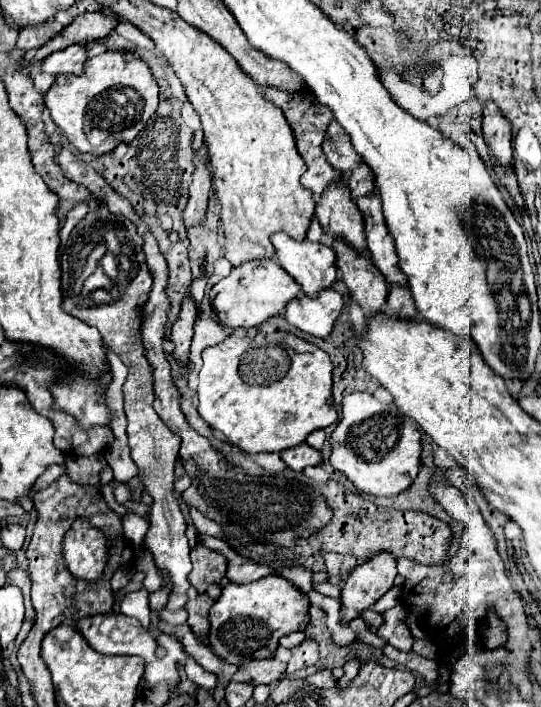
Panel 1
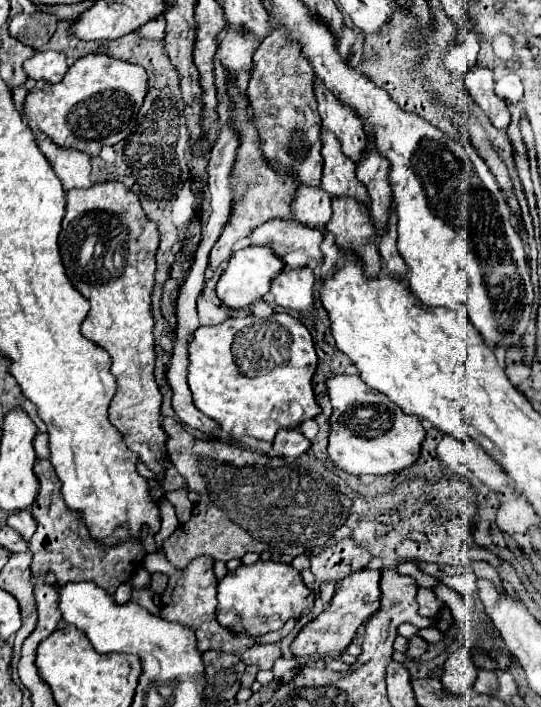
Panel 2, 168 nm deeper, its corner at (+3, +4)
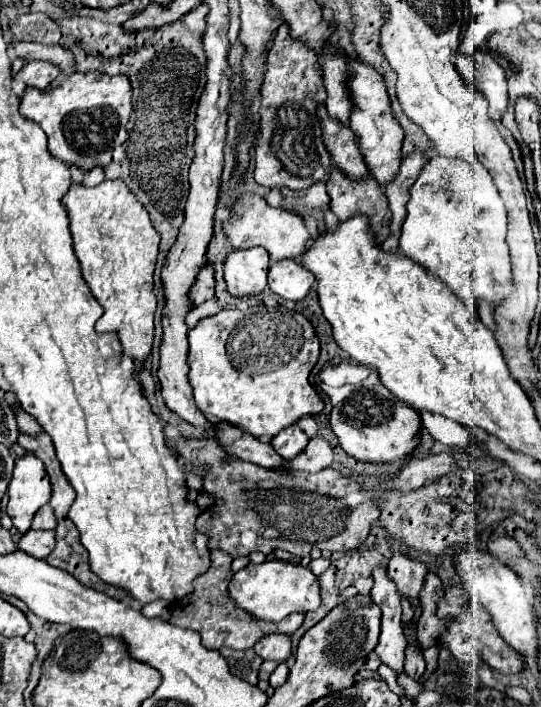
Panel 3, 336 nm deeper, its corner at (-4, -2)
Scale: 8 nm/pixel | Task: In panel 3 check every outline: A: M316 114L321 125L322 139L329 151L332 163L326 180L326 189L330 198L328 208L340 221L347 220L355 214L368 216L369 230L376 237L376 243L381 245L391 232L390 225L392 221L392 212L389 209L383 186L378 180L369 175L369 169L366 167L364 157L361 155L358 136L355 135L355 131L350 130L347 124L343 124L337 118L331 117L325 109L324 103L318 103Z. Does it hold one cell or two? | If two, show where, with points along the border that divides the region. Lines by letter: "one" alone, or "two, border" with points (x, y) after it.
A: two, border (332, 165), (337, 166), (353, 178), (368, 175)

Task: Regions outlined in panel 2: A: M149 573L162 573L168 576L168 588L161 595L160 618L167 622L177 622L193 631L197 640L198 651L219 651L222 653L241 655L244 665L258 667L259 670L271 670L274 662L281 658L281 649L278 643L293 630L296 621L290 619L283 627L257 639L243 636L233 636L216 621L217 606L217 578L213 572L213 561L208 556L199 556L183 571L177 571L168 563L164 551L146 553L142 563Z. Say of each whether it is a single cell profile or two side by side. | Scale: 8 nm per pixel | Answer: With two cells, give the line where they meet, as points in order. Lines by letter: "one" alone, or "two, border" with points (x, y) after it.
A: two, border (277, 644), (275, 642), (253, 643), (241, 655)

